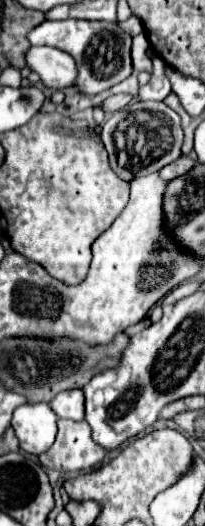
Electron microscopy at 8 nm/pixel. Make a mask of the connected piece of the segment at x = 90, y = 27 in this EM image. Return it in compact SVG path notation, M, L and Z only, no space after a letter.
M45 20L33 32L29 32L31 46L53 46L73 56L77 64L77 80L75 88L81 94L101 94L115 84L127 80L133 72L131 62L131 36L121 30L119 22L89 22L89 20L61 20L49 22Z

